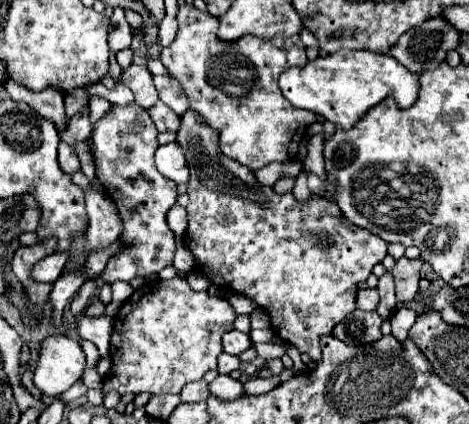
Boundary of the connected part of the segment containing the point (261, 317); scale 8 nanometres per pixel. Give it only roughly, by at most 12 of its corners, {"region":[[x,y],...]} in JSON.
{"region":[[263,308],[250,314],[252,329],[271,326],[269,315]]}

